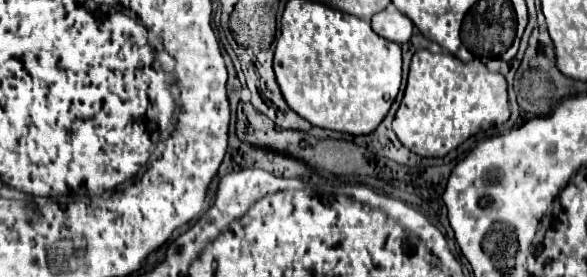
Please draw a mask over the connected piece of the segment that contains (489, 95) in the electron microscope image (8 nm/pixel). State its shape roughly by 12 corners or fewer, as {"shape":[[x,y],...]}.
{"shape":[[416,51],[400,143],[444,157],[510,117],[504,75]]}

